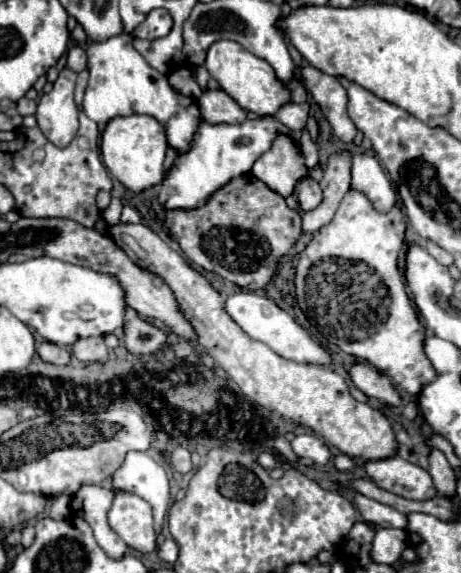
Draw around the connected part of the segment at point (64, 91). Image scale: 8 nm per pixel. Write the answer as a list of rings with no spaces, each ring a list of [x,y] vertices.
[[[63,68],[53,84],[53,90],[41,96],[35,114],[41,132],[59,148],[67,146],[79,128],[79,108],[73,102],[75,80],[77,72]]]

